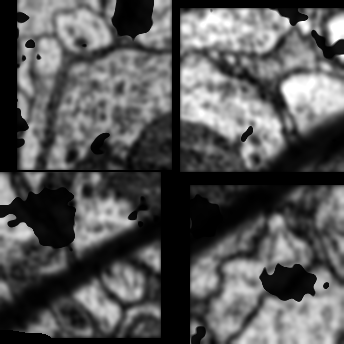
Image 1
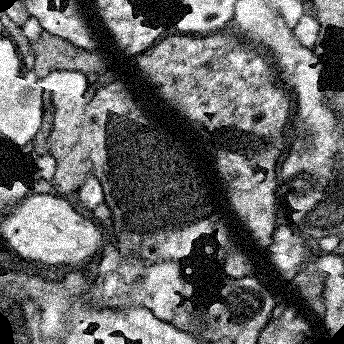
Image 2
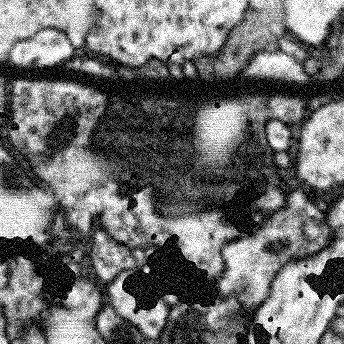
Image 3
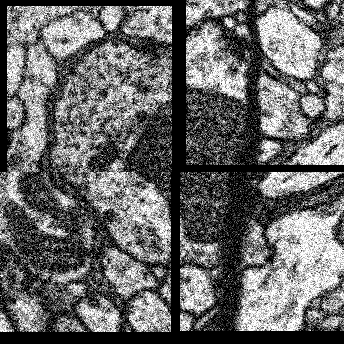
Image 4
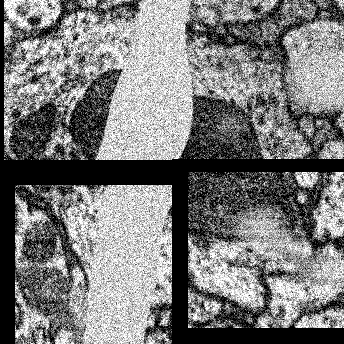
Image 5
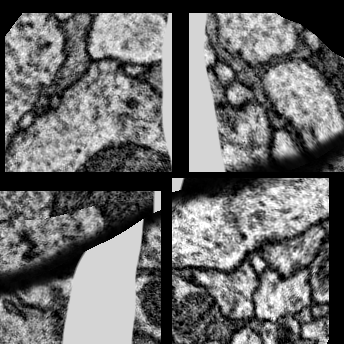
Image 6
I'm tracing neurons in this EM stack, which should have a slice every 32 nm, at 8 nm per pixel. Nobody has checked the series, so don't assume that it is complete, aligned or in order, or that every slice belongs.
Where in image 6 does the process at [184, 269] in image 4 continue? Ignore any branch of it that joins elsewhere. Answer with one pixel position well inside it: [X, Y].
[291, 256]

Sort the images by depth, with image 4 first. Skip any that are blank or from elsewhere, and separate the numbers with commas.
4, 3, 2, 1, 5, 6

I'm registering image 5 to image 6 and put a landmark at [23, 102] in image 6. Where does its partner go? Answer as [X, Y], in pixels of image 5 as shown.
[202, 15]

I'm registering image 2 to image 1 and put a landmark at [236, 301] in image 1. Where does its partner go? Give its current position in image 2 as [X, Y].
[171, 304]

